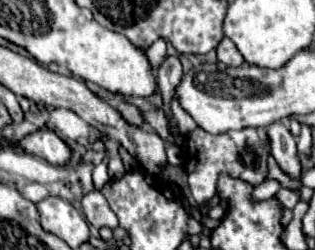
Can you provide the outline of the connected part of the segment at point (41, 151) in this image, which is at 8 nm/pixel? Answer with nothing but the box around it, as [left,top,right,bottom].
[16,130,70,164]

